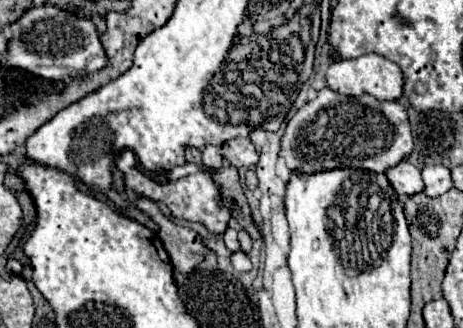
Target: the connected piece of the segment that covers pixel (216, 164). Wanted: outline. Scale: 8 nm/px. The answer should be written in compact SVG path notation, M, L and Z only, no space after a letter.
M206 147L206 151L202 153L202 161L204 165L208 165L210 168L219 169L222 167L222 149L220 147Z

